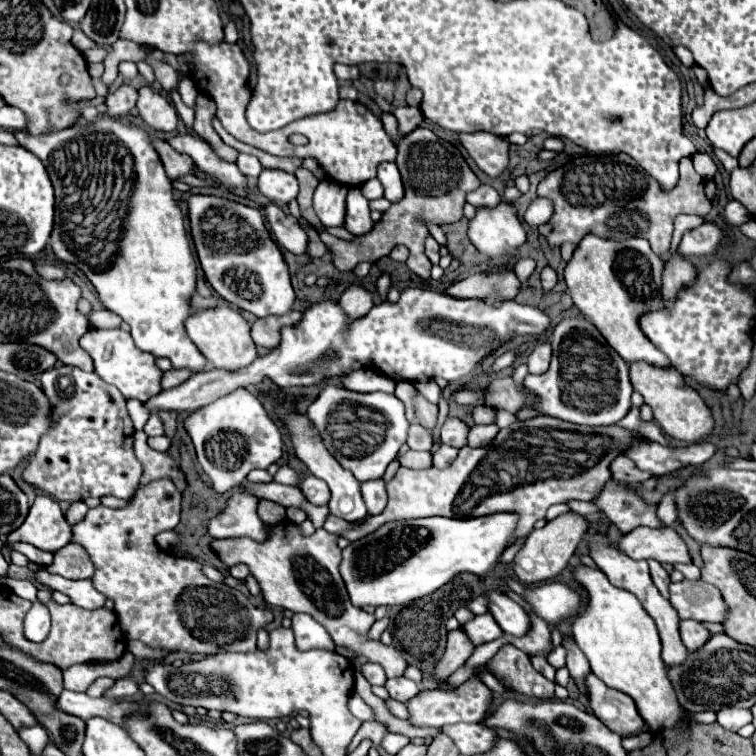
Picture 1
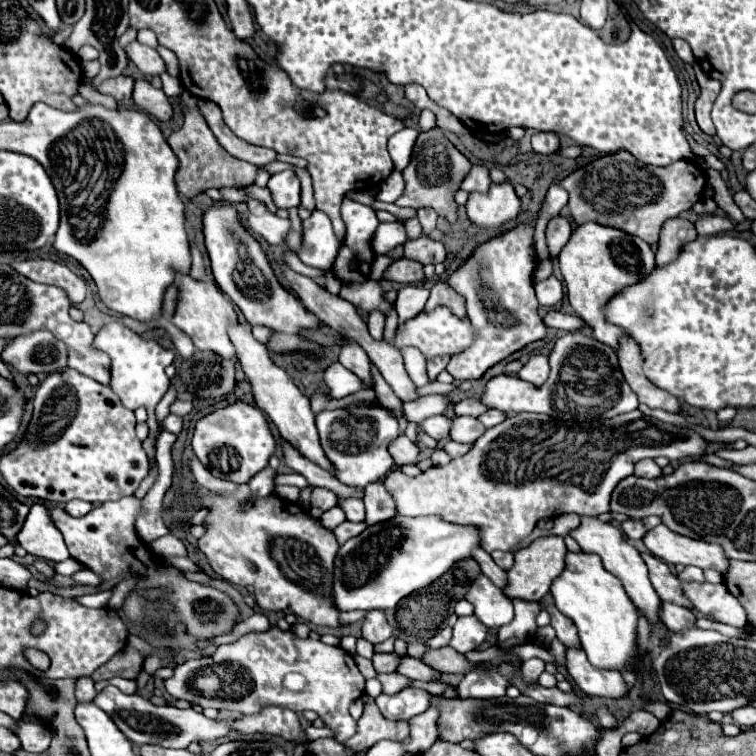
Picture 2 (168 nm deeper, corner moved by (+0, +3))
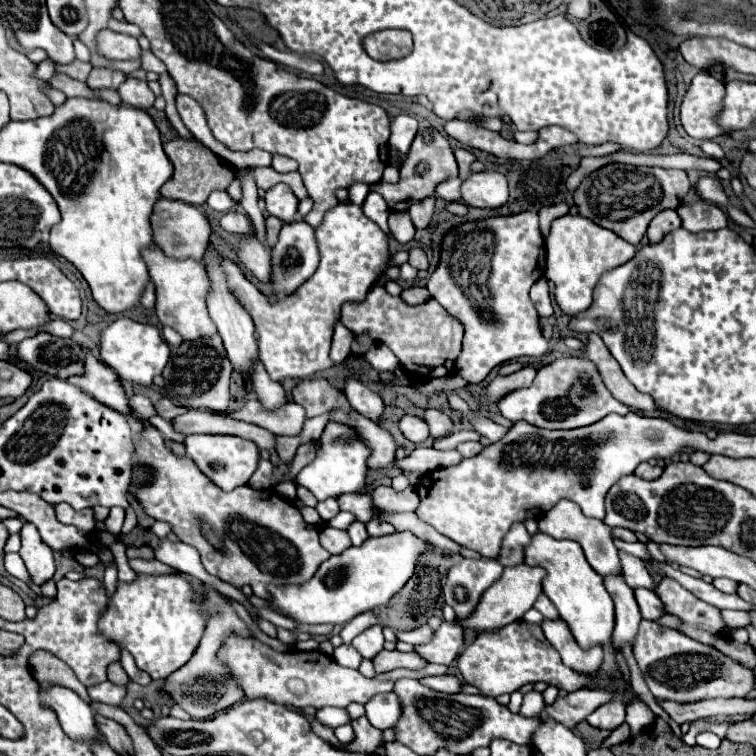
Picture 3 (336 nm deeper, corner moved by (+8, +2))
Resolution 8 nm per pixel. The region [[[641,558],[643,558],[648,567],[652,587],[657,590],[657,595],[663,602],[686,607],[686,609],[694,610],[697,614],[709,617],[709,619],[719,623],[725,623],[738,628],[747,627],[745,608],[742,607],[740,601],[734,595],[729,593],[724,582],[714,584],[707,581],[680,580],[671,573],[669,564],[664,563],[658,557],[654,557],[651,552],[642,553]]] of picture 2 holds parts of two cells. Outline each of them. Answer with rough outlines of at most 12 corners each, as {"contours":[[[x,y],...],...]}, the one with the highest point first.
{"contours":[[[651,552],[641,558],[663,602],[694,610],[669,564]],[[680,580],[694,612],[746,628],[747,615],[722,583]]]}

